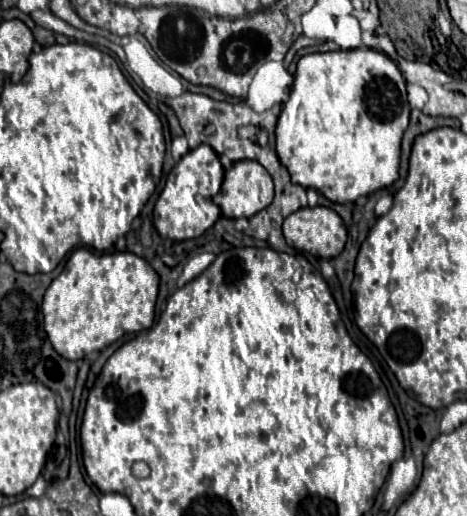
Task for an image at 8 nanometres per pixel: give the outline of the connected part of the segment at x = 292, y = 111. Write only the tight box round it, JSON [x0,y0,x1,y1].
[275,47,409,203]

